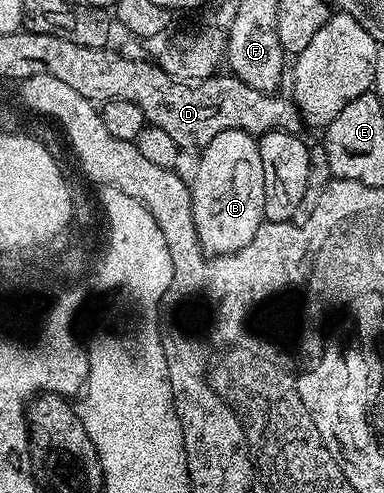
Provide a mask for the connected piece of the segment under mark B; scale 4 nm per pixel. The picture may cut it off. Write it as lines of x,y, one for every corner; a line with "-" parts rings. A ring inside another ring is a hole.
224,131
219,133
206,145
200,148
198,168
191,180
191,200
193,202
193,224
201,250
206,256
230,255
251,237
261,227
265,219
265,186
263,185
263,161
259,161
257,139
242,131

